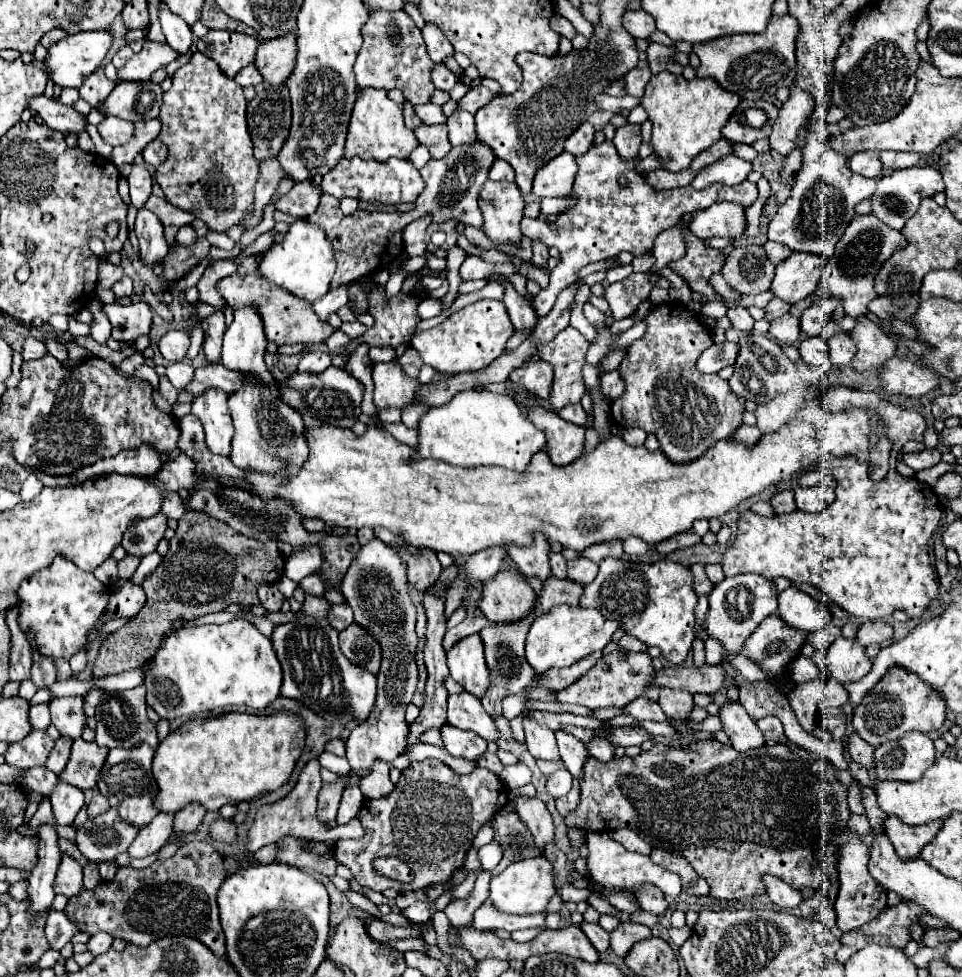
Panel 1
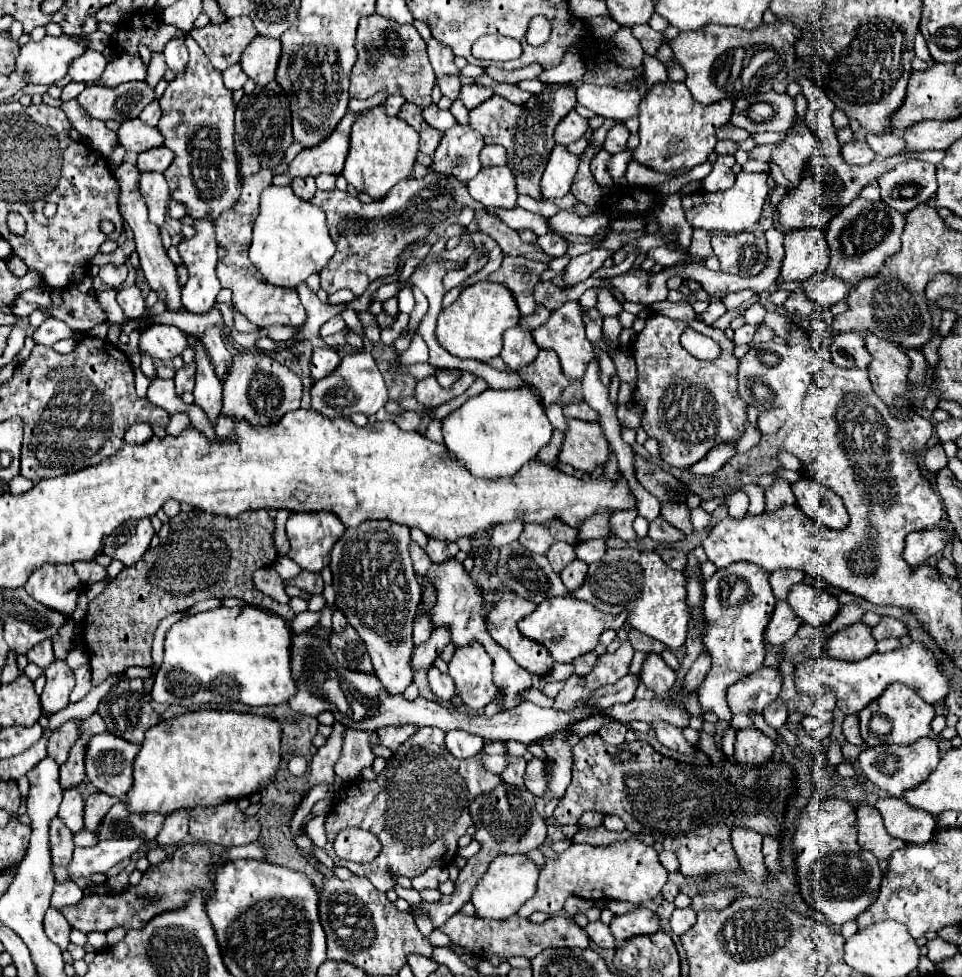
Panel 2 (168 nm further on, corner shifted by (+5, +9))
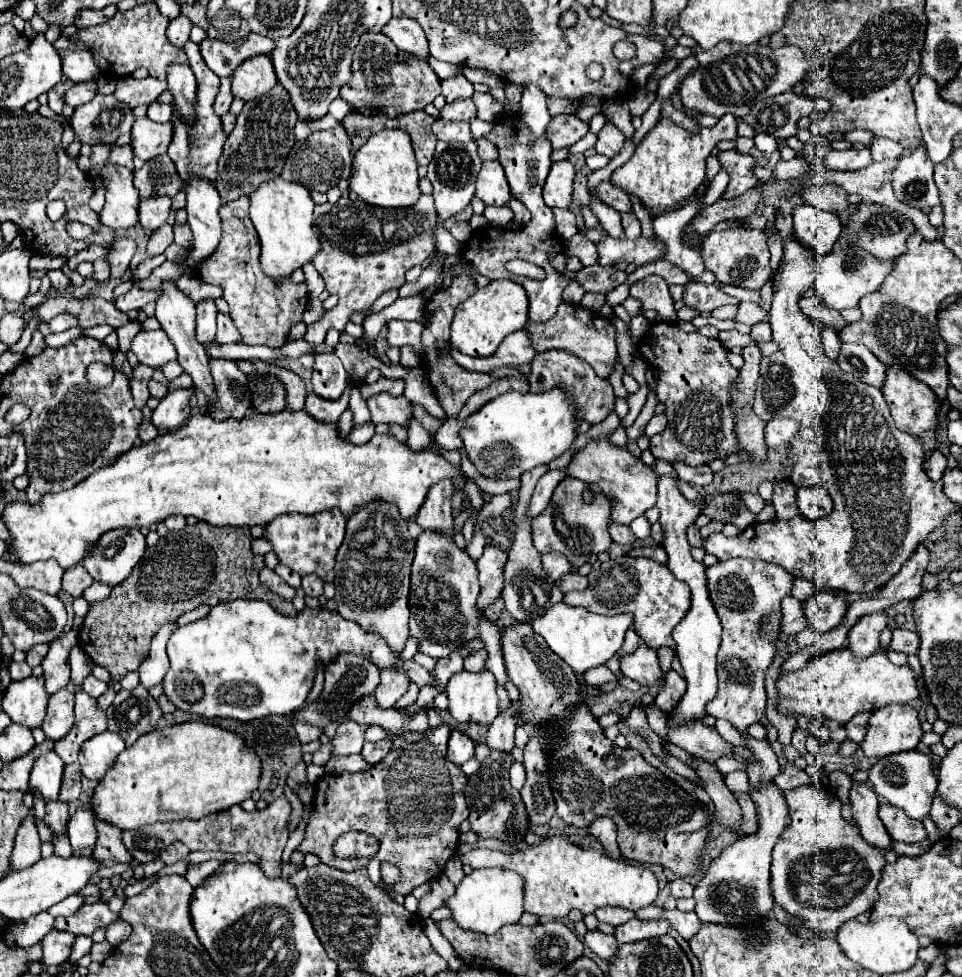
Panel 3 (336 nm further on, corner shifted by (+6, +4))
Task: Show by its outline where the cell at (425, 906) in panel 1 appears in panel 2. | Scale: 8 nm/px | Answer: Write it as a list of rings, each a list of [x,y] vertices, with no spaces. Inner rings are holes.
[[[429,868],[423,874],[415,876],[411,882],[413,882],[413,888],[421,892],[425,888],[439,888],[439,884],[443,884],[447,878],[449,878],[447,868]]]

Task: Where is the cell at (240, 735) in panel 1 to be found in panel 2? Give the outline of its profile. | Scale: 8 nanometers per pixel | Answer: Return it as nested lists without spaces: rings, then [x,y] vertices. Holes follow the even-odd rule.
[[[195,710],[149,728],[137,762],[127,808],[171,814],[179,808],[213,806],[267,788],[281,762],[281,726],[271,718],[235,710]]]

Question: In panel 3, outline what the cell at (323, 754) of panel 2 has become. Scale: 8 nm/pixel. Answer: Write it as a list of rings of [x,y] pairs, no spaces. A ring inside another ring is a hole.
[[[348,719],[348,723],[342,723],[336,729],[336,737],[332,739],[332,745],[334,745],[332,755],[338,757],[338,755],[360,753],[362,745],[364,745],[364,731],[366,729],[368,729],[366,725],[360,725],[352,719]]]

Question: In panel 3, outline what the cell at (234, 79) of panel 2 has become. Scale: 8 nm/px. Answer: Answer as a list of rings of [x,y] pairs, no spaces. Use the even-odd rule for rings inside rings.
[[[230,77],[220,81],[220,91],[218,91],[216,101],[214,101],[214,113],[216,113],[216,115],[224,115],[224,113],[230,109],[230,103],[232,103],[230,85],[232,85],[232,79],[230,79]]]

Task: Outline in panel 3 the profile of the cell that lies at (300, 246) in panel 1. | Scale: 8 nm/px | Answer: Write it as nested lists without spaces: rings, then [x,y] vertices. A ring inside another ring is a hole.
[[[280,177],[262,183],[250,197],[250,219],[260,235],[262,243],[262,271],[274,281],[290,277],[290,273],[304,263],[312,261],[316,251],[320,251],[320,241],[312,229],[314,201],[306,187],[298,183],[288,183]]]

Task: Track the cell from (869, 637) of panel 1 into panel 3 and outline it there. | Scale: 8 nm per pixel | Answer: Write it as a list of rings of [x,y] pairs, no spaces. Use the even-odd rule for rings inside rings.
[[[896,627],[892,631],[892,643],[890,649],[892,651],[902,651],[906,655],[916,655],[920,647],[920,637],[916,631],[908,631],[904,627]]]

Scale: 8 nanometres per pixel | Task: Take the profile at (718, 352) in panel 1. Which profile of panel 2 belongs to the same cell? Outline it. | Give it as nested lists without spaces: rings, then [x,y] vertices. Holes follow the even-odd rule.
[[[745,324],[745,326],[741,326],[739,330],[735,330],[735,336],[733,336],[733,344],[735,346],[747,346],[751,340],[753,340],[753,334],[755,334],[755,326],[751,326],[751,324]]]

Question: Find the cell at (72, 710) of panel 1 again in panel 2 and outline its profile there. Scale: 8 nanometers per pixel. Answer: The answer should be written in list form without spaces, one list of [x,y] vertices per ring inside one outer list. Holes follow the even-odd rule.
[[[55,660],[53,666],[45,670],[47,684],[41,694],[41,706],[47,714],[55,714],[69,704],[69,694],[75,686],[71,668],[63,660]]]

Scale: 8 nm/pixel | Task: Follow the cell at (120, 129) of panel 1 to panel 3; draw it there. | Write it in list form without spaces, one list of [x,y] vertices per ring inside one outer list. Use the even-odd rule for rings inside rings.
[[[148,117],[136,119],[132,127],[132,147],[134,155],[150,161],[158,155],[164,155],[168,151],[168,145],[172,143],[172,123],[152,123]]]

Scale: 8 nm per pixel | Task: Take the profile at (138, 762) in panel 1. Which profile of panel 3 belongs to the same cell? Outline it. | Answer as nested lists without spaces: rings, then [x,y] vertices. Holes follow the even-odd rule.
[[[104,731],[88,739],[84,747],[80,749],[78,761],[82,765],[82,775],[94,781],[100,781],[108,767],[112,767],[112,761],[126,749],[120,735],[112,731]]]

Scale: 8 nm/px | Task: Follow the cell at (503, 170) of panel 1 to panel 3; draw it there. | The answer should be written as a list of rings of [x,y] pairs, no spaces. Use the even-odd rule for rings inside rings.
[[[476,139],[476,145],[478,145],[478,155],[482,161],[492,161],[492,159],[498,159],[498,151],[496,151],[496,145],[490,143],[488,139]]]

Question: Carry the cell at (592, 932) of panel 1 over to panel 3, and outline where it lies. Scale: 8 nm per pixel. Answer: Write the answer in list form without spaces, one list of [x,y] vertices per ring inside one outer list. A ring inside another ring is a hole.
[[[588,931],[584,937],[584,943],[602,959],[610,961],[618,951],[618,941],[614,935],[606,935],[602,931]]]

